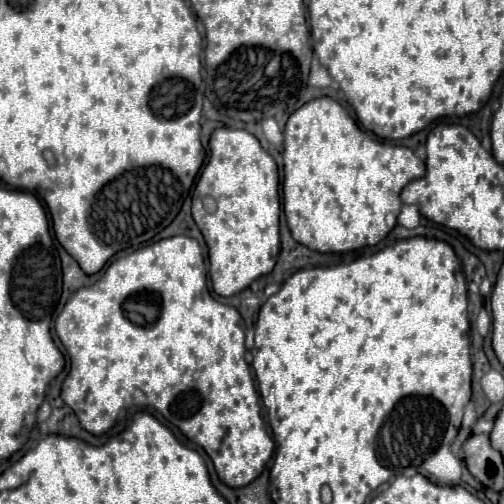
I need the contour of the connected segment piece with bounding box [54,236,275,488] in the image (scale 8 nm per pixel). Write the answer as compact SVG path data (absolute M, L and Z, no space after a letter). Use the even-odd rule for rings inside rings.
M174 236L174 238L166 238L166 240L149 242L139 246L137 249L131 249L125 255L116 258L110 264L110 268L106 270L106 274L102 276L102 280L98 280L96 284L92 284L88 288L80 288L80 290L74 292L74 296L66 302L62 314L56 318L54 330L56 330L60 342L64 344L66 352L70 356L70 374L66 376L64 386L62 386L62 400L74 410L74 414L78 416L82 428L88 430L90 434L100 436L100 434L108 432L118 422L118 414L124 408L152 406L170 424L180 428L184 436L188 436L192 442L196 442L198 446L202 446L206 450L206 454L214 462L218 478L226 486L230 486L230 488L248 486L252 480L256 480L262 474L262 470L271 461L275 451L275 443L268 436L266 428L264 428L264 420L261 416L261 405L258 402L258 392L254 385L254 378L251 375L248 363L244 360L244 352L247 352L245 347L244 320L236 312L236 308L220 304L220 302L216 302L210 296L210 292L206 288L206 266L204 266L202 250L200 250L200 246L198 246L198 242L194 238Z

